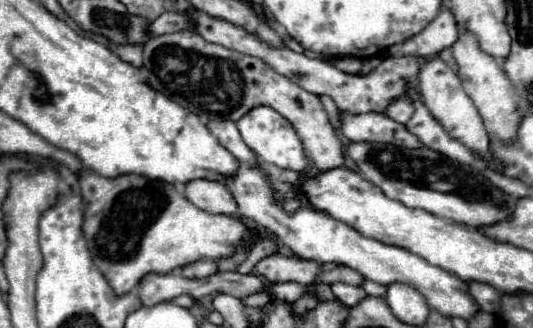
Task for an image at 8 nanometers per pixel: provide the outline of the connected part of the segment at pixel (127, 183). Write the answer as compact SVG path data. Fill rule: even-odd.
M86 170L80 174L80 196L86 204L82 232L92 262L116 296L134 290L150 272L170 274L202 258L228 258L236 252L236 242L246 234L240 218L208 214L184 198L174 184L154 182L138 174L102 178Z

